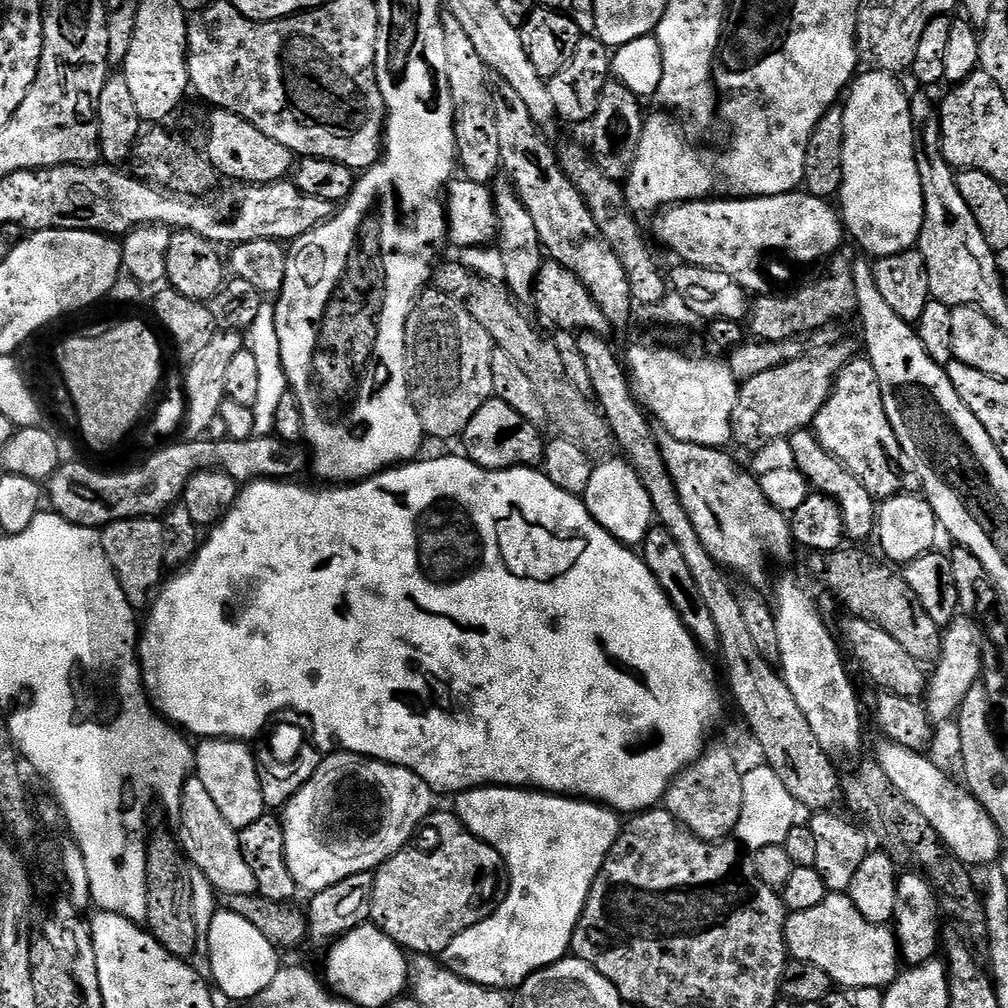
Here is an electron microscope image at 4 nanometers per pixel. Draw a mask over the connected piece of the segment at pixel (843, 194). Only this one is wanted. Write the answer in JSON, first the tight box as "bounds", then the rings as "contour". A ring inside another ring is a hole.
{"bounds":[838,71,924,258],"contour":[[[861,71],[842,104],[844,145],[838,211],[847,235],[853,236],[857,246],[872,258],[915,249],[924,221],[910,96],[896,80],[891,72]]]}

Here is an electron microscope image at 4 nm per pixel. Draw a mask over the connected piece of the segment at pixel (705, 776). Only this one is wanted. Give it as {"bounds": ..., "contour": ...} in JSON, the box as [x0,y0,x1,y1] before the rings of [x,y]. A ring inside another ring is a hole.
{"bounds":[662,746,743,844],"contour":[[[727,746],[709,747],[703,756],[674,778],[662,806],[680,825],[699,840],[719,844],[735,833],[742,813],[743,775],[738,774]]]}

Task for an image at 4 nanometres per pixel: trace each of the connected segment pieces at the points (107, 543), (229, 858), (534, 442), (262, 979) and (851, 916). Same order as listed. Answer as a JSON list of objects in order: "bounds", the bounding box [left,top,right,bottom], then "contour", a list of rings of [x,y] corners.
[{"bounds":[100,518,166,609],"contour":[[[156,518],[119,520],[100,532],[100,545],[104,547],[104,556],[110,562],[133,609],[143,609],[153,593],[159,589],[166,572],[163,523]]]},{"bounds":[178,774,257,897],"contour":[[[194,774],[189,776],[187,782],[182,786],[178,815],[180,815],[178,839],[191,867],[202,871],[215,891],[225,897],[234,894],[257,895],[254,874],[246,858],[242,858],[239,831],[232,828],[230,822],[226,822],[226,818],[222,818],[222,813],[218,811],[214,798],[210,798],[206,786]]]},{"bounds":[462,399,545,472],"contour":[[[498,399],[487,400],[470,418],[470,426],[466,426],[462,443],[463,455],[480,468],[488,472],[501,472],[507,468],[530,468],[539,465],[544,459],[545,437],[540,437],[541,429],[537,425],[526,422],[518,410],[506,406],[506,402]]]},{"bounds":[208,910,282,1001],"contour":[[[227,910],[217,911],[216,917],[210,924],[208,934],[208,958],[212,963],[211,979],[214,981],[215,987],[220,987],[226,995],[232,1000],[252,1000],[255,1001],[262,994],[262,990],[266,990],[266,986],[270,986],[274,974],[282,966],[282,960],[279,960],[278,949],[262,934],[262,930],[258,930],[258,926],[250,926],[250,922],[246,922],[246,918],[238,918],[238,914]]]},{"bounds":[786,892,901,990],"contour":[[[829,892],[828,897],[818,906],[810,910],[793,912],[786,922],[786,946],[791,959],[810,962],[813,966],[819,966],[830,974],[833,985],[844,990],[855,990],[857,988],[885,989],[898,975],[898,967],[901,963],[900,949],[896,946],[896,933],[889,925],[866,922],[862,914],[858,914],[858,908],[854,906],[852,899],[842,892]]]}]

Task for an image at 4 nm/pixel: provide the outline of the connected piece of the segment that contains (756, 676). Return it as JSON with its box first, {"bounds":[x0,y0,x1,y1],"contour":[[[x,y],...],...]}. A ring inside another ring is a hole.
{"bounds":[576,332,842,809],"contour":[[[581,332],[576,337],[579,353],[586,361],[587,371],[590,373],[591,395],[604,413],[612,431],[615,447],[619,451],[620,448],[624,451],[621,452],[623,459],[627,460],[642,478],[646,494],[650,494],[652,510],[659,527],[670,530],[674,542],[678,542],[703,602],[714,618],[720,643],[719,655],[724,656],[728,684],[732,687],[732,696],[736,699],[737,706],[740,707],[740,716],[746,718],[754,737],[758,738],[765,750],[767,765],[778,774],[778,778],[782,780],[801,809],[835,809],[836,800],[838,804],[842,796],[841,773],[836,772],[835,766],[832,765],[835,764],[833,757],[819,746],[806,715],[802,714],[802,709],[791,694],[783,675],[774,667],[773,661],[758,654],[758,646],[754,646],[742,615],[737,589],[732,589],[733,581],[729,573],[721,568],[718,561],[710,558],[706,546],[702,546],[702,541],[698,539],[694,526],[690,526],[690,518],[682,506],[682,498],[678,498],[674,478],[670,478],[670,470],[666,470],[666,462],[662,462],[662,450],[656,441],[657,429],[649,413],[634,395],[629,373],[621,357],[620,360],[616,357],[615,350],[604,339],[603,335],[595,332]]]}

